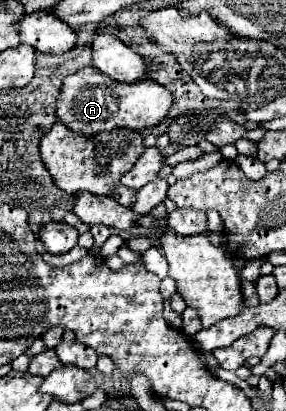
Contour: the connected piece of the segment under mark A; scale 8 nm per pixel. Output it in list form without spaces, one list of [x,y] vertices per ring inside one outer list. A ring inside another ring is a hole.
[[[83,67],[77,73],[65,77],[61,95],[57,101],[57,117],[69,129],[83,135],[95,135],[99,131],[111,131],[115,127],[143,129],[159,125],[175,103],[173,93],[153,79],[139,79],[131,85],[115,83],[111,77],[95,71],[95,67]]]

